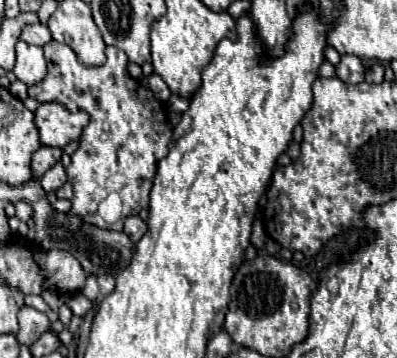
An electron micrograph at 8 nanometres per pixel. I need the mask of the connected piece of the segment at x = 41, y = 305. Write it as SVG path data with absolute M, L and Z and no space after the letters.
M29 294L29 296L25 296L25 304L31 306L31 308L35 308L35 310L45 312L50 320L56 320L56 313L52 311L41 296L37 296L37 294Z

